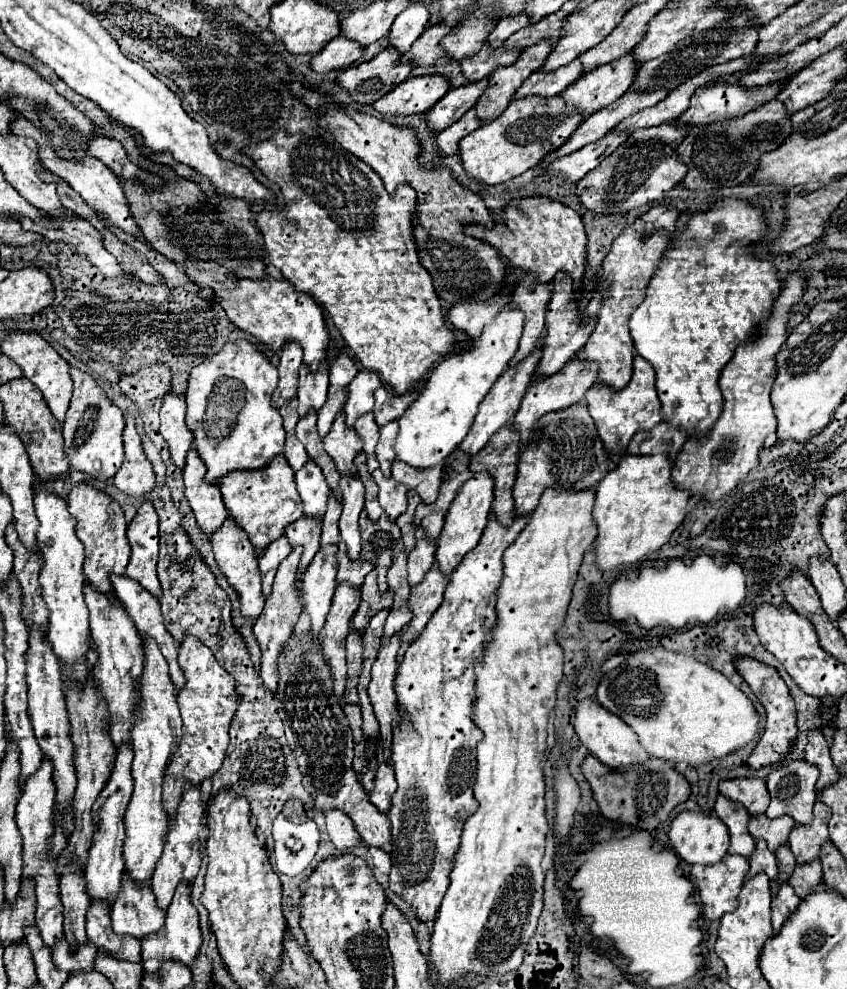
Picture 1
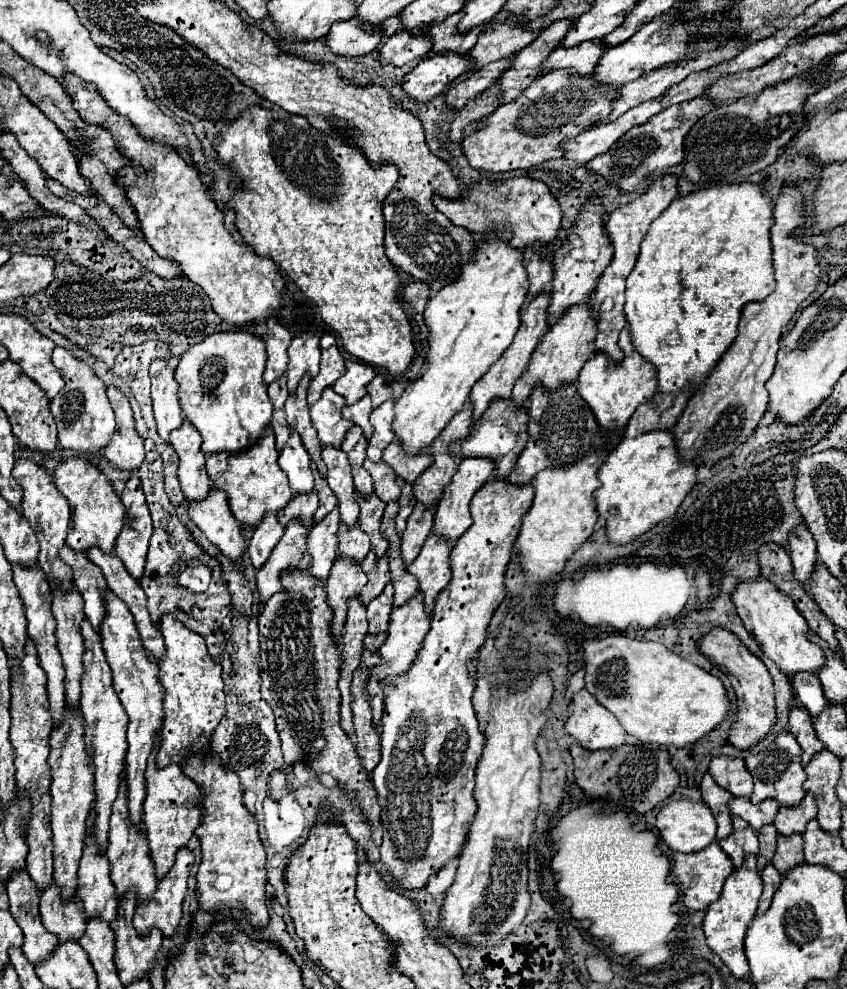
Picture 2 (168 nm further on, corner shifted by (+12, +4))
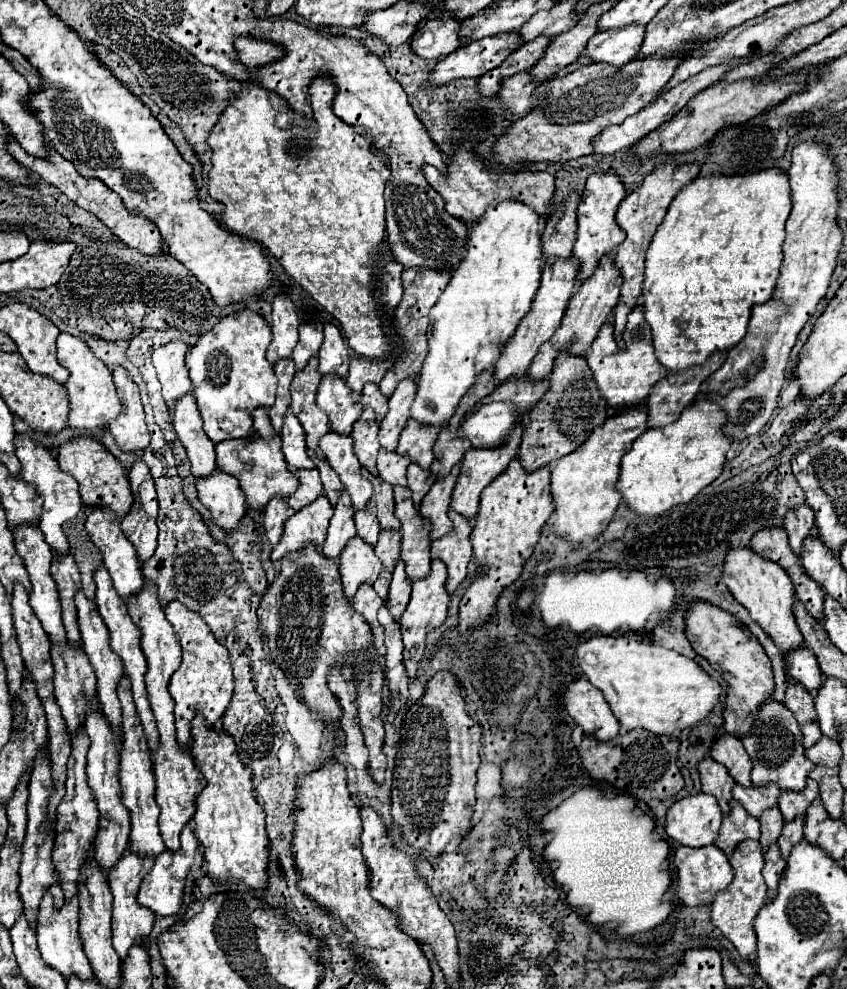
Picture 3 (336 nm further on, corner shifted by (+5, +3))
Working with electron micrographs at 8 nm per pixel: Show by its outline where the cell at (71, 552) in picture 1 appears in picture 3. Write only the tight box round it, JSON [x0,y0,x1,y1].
[14,434,82,556]

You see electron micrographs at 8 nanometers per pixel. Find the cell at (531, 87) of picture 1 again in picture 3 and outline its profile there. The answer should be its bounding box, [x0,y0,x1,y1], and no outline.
[584,24,646,66]

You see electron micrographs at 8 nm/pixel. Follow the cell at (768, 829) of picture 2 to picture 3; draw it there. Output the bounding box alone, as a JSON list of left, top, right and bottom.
[758,806,784,852]

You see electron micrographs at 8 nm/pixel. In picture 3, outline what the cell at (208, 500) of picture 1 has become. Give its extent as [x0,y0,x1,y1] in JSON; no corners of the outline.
[174,392,216,478]

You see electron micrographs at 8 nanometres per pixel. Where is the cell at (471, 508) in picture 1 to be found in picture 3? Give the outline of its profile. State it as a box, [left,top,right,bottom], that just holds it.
[452,422,522,520]

